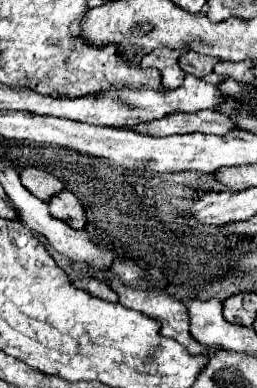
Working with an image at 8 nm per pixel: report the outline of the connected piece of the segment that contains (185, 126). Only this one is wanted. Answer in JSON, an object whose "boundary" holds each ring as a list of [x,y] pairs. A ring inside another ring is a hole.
{"boundary":[[[204,110],[204,112],[194,112],[186,116],[166,116],[162,120],[152,120],[148,124],[138,124],[130,130],[148,134],[148,136],[170,136],[170,134],[192,134],[192,132],[202,132],[202,134],[226,134],[232,132],[236,124],[230,120],[230,116],[216,112],[216,110]]]}

